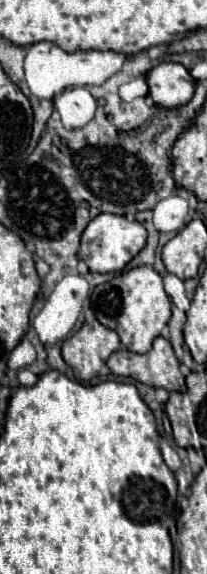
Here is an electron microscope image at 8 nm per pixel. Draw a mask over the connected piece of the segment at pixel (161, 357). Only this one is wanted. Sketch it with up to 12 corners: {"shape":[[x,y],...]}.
{"shape":[[158,336],[146,354],[118,350],[108,358],[116,376],[152,388],[186,392],[172,344]]}

